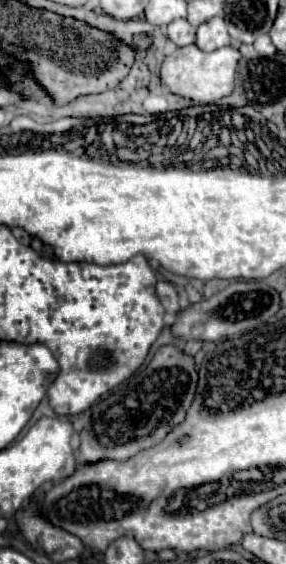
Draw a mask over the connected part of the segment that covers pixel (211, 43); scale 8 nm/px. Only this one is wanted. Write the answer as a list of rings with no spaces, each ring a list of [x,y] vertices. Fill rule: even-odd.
[[[215,16],[215,18],[207,20],[207,22],[203,22],[203,24],[197,28],[197,42],[195,42],[195,44],[197,44],[203,52],[213,52],[213,50],[223,48],[223,46],[231,46],[241,52],[241,48],[245,46],[243,42],[231,38],[229,26],[225,26],[223,16]],[[233,42],[237,42],[239,46],[233,46]]]

